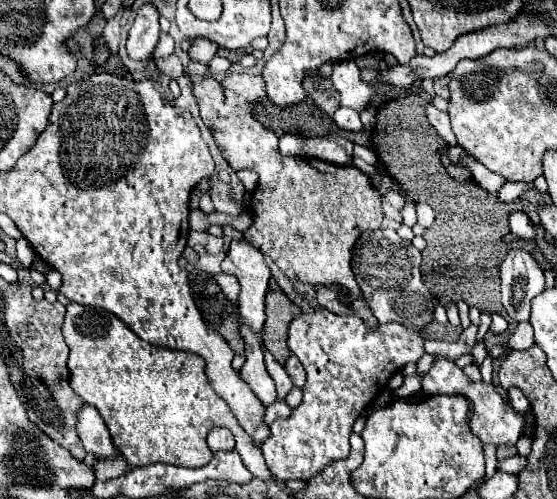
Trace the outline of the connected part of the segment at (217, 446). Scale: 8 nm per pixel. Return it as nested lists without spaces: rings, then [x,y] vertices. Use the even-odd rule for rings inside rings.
[[[215,427],[209,431],[209,437],[207,437],[207,443],[209,443],[209,449],[215,453],[215,451],[233,451],[235,449],[235,437],[229,429],[225,427]]]

